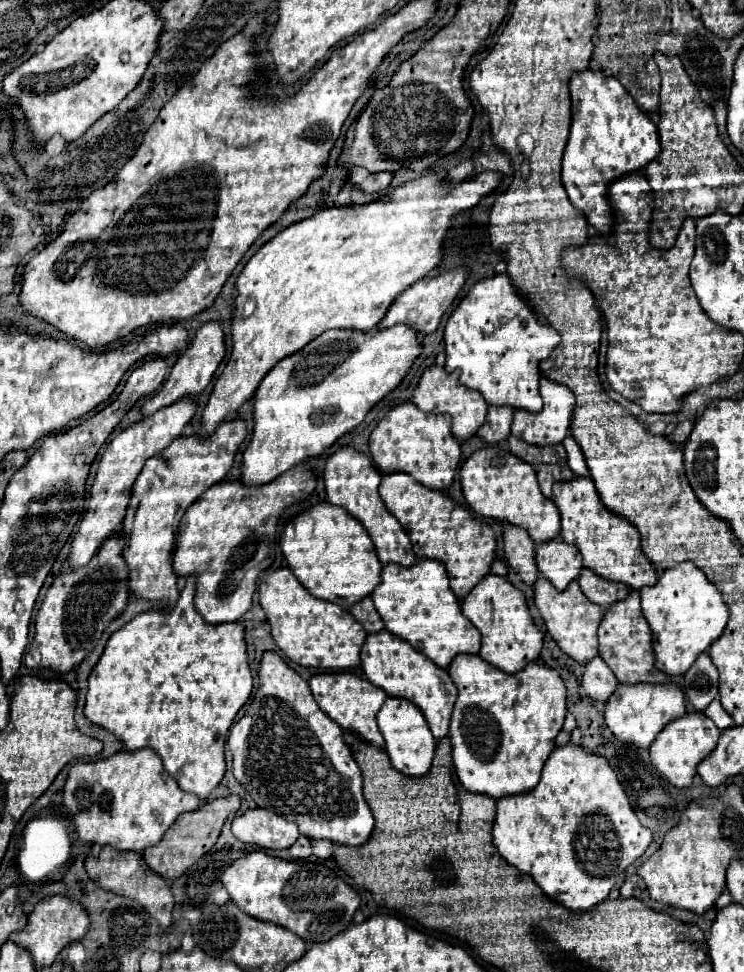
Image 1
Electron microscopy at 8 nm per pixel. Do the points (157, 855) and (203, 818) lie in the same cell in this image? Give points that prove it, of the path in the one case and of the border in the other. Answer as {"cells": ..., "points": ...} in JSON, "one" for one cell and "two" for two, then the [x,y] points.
{"cells":"one","points":[[177,832]]}

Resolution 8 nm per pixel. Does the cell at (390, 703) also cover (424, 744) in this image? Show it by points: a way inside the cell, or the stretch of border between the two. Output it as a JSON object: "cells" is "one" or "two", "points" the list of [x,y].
{"cells":"one","points":[[390,736],[426,738]]}

